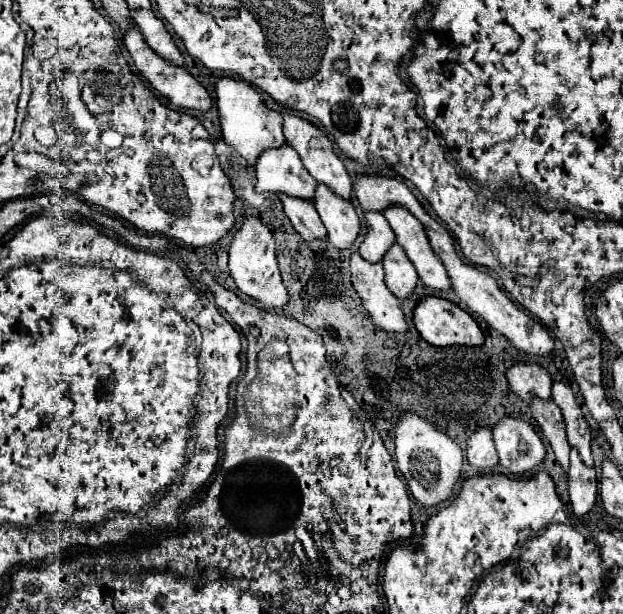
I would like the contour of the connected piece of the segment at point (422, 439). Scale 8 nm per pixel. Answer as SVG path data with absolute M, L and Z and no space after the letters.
M404 411L396 423L396 461L408 481L410 493L426 507L434 507L452 495L454 483L462 471L462 449L434 423L414 411Z

